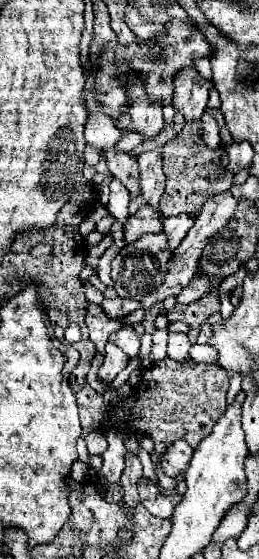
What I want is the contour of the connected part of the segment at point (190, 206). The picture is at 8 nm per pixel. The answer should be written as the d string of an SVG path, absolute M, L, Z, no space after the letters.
M187 126L159 150L163 158L165 172L165 192L161 196L161 212L163 216L177 214L193 214L203 208L203 204L231 188L233 174L227 172L227 152L223 146L215 150L205 150L201 140L197 138L197 130L187 130Z

